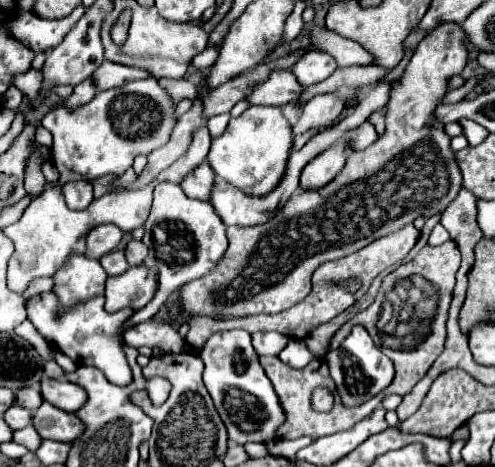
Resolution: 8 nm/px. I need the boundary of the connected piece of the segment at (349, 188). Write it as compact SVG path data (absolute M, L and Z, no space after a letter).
M439 24L417 46L411 62L405 68L401 80L393 86L387 104L387 130L367 150L351 152L345 168L323 188L297 190L291 200L271 218L267 224L251 228L227 228L229 248L219 264L199 280L181 288L181 302L187 316L205 314L213 318L239 318L249 314L279 314L293 304L301 302L311 292L313 272L329 260L349 256L377 238L383 238L417 216L433 216L447 208L447 204L461 190L461 172L455 162L455 154L449 148L449 136L443 132L443 124L433 120L433 110L445 96L447 80L461 74L467 60L467 36L459 24Z

